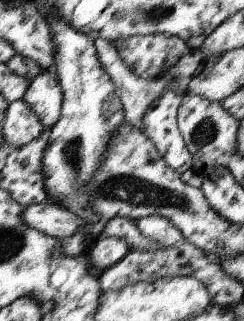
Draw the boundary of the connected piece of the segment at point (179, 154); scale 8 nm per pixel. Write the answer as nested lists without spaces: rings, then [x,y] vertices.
[[[168,87],[146,111],[142,129],[164,161],[180,174],[193,165],[192,154],[188,151],[177,124],[178,108],[186,95],[177,94]]]

